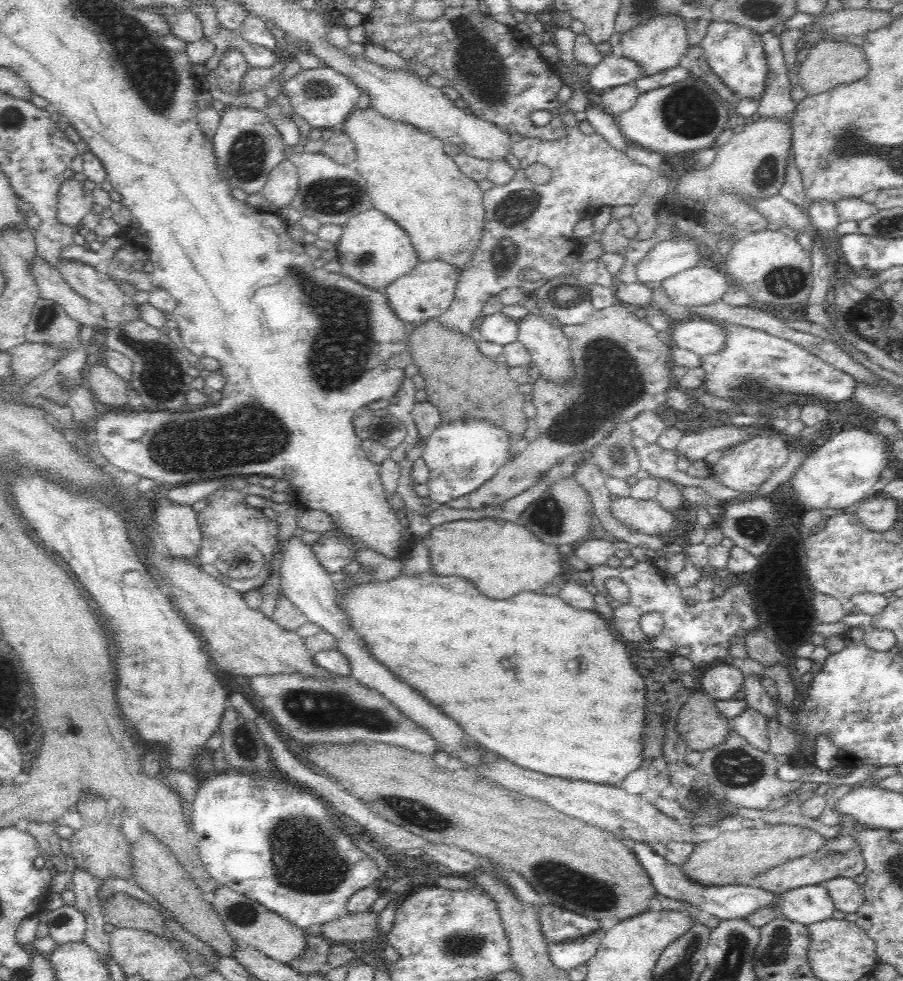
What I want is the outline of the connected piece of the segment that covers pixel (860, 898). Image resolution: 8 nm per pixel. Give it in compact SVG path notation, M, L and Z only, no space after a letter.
M834 878L828 880L825 886L835 910L843 912L845 915L857 913L865 902L863 886L856 884L853 879Z

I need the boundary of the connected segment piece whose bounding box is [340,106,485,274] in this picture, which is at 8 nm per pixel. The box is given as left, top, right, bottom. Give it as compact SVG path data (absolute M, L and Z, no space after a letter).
M370 106L365 110L355 108L340 128L353 142L356 153L354 165L357 173L366 181L366 191L374 208L390 216L408 232L418 262L445 260L448 264L454 264L458 273L463 274L467 264L471 263L484 228L483 191L476 181L460 171L453 157L444 151L444 142L428 131L380 115Z

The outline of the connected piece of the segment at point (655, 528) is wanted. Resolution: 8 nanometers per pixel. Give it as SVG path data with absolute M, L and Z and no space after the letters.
M630 495L611 500L609 511L622 526L647 536L673 534L672 528L679 519L674 512L662 508L655 498L636 500Z

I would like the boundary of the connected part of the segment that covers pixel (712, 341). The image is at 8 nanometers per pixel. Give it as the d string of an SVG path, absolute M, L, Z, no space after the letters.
M695 317L672 324L664 337L671 347L685 348L699 357L724 350L724 344L728 340L724 327L716 325L715 321Z

